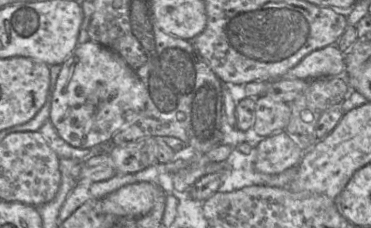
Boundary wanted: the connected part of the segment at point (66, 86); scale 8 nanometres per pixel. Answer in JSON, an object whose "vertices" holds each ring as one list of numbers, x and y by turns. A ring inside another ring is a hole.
{"vertices":[[91,40,78,44,61,64,52,95,49,120,60,137,76,148,111,143,113,135,140,119,147,102,146,88,113,50]]}

